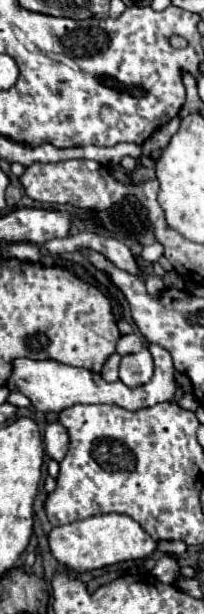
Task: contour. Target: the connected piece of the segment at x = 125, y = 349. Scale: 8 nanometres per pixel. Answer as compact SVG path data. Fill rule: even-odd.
M132 333L132 335L124 335L118 345L116 345L116 353L118 355L130 355L130 353L138 353L142 349L142 339Z

